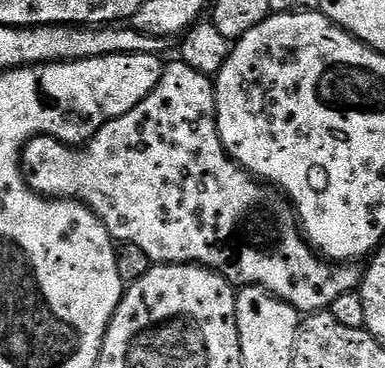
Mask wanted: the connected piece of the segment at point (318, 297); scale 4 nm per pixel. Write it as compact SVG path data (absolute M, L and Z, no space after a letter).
M174 59L174 62L167 64L162 70L162 78L160 83L156 83L156 87L141 101L136 107L132 107L132 111L128 111L124 115L120 115L116 119L109 121L104 127L100 127L100 131L95 137L91 137L85 145L81 147L71 147L64 144L63 141L57 141L54 137L34 137L28 144L22 149L22 174L24 179L28 183L28 187L32 187L32 191L36 191L42 197L60 197L63 199L77 199L92 210L95 215L100 219L100 223L104 223L104 227L110 233L110 236L114 238L115 242L121 243L122 241L126 245L135 245L144 256L147 257L147 262L150 263L161 263L163 265L203 265L205 269L215 269L218 274L225 281L229 281L231 285L235 287L245 287L247 285L255 285L260 287L264 291L268 291L274 297L280 298L284 303L288 303L297 309L299 314L305 315L307 313L321 313L329 310L330 304L337 299L340 295L348 295L349 293L355 292L362 284L363 270L357 269L359 266L354 263L343 263L341 261L328 261L325 257L318 256L317 253L311 249L310 245L306 242L306 238L302 236L300 232L300 226L298 219L294 211L293 204L277 188L271 187L269 184L263 183L259 178L250 176L249 173L244 169L239 169L237 163L224 151L222 146L222 140L218 134L218 120L216 119L216 107L214 106L214 82L209 77L200 75L200 71L192 71L192 67L188 67L188 63L184 63L180 59Z

